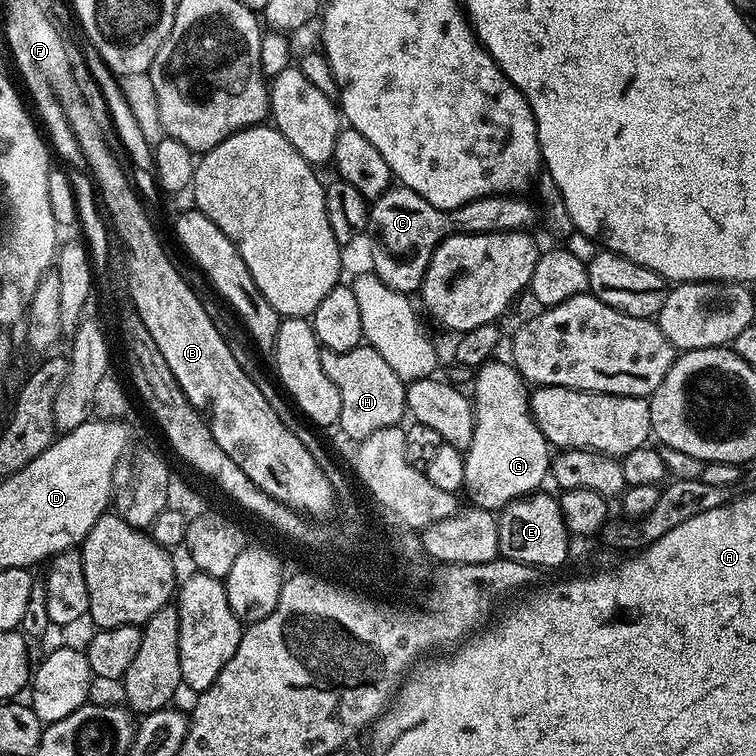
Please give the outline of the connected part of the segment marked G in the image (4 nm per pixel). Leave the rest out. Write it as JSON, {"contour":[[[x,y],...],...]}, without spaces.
{"contour":[[[489,359],[474,372],[476,381],[470,391],[470,403],[475,413],[473,440],[464,457],[464,488],[472,495],[471,503],[489,510],[498,510],[509,500],[539,489],[550,470],[550,445],[532,416],[529,385],[511,363],[503,364],[496,359]]]}

